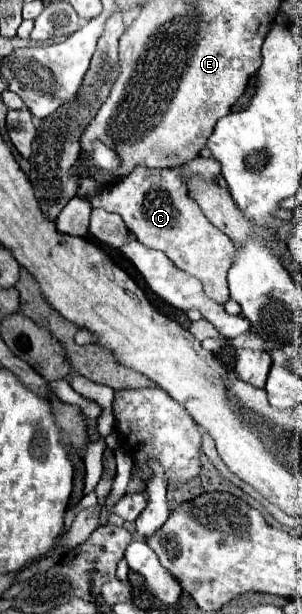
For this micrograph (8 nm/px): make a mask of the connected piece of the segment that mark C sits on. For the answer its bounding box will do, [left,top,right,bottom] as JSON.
[90,156,236,303]

